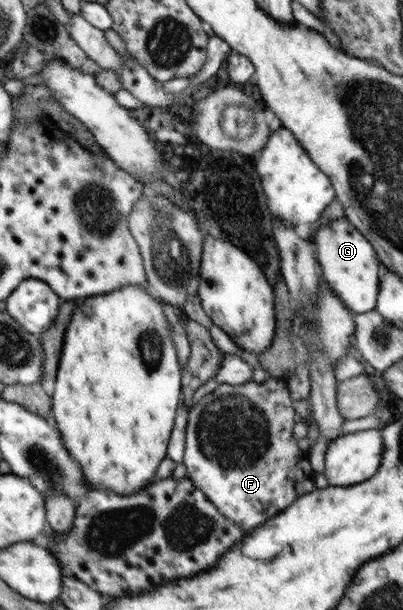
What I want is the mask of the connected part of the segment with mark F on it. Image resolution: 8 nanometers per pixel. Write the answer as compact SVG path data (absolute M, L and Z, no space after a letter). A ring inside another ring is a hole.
M268 376L262 383L252 380L242 385L220 384L214 391L207 393L198 404L192 405L189 409L186 428L186 448L182 461L184 467L188 470L188 478L195 483L196 487L204 492L204 495L218 508L218 511L224 514L224 517L227 517L238 525L238 527L242 527L246 531L254 530L255 527L261 526L268 519L278 515L281 511L292 505L300 496L310 493L316 488L314 482L316 474L312 472L308 456L300 451L298 441L294 438L294 434L292 434L292 428L296 423L295 417L297 416L297 413L294 411L293 402L284 380Z

